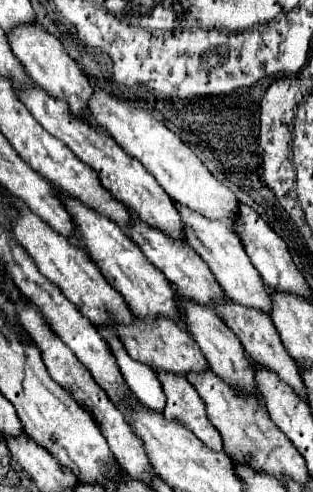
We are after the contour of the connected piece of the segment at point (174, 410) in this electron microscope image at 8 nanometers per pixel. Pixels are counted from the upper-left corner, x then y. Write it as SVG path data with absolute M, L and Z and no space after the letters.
M155 371L165 393L163 417L187 427L205 447L223 451L223 439L205 415L205 405L193 385L183 375L169 375L169 371Z

